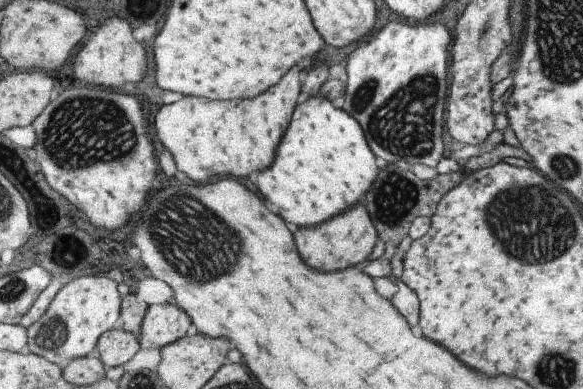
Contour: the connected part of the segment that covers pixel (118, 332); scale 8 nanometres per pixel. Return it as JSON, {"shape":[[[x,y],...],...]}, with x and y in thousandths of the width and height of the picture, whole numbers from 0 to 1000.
{"shape":[[[213,843],[192,846],[173,864],[163,907],[184,946],[230,936],[230,915],[242,900],[242,877],[235,861]]]}

